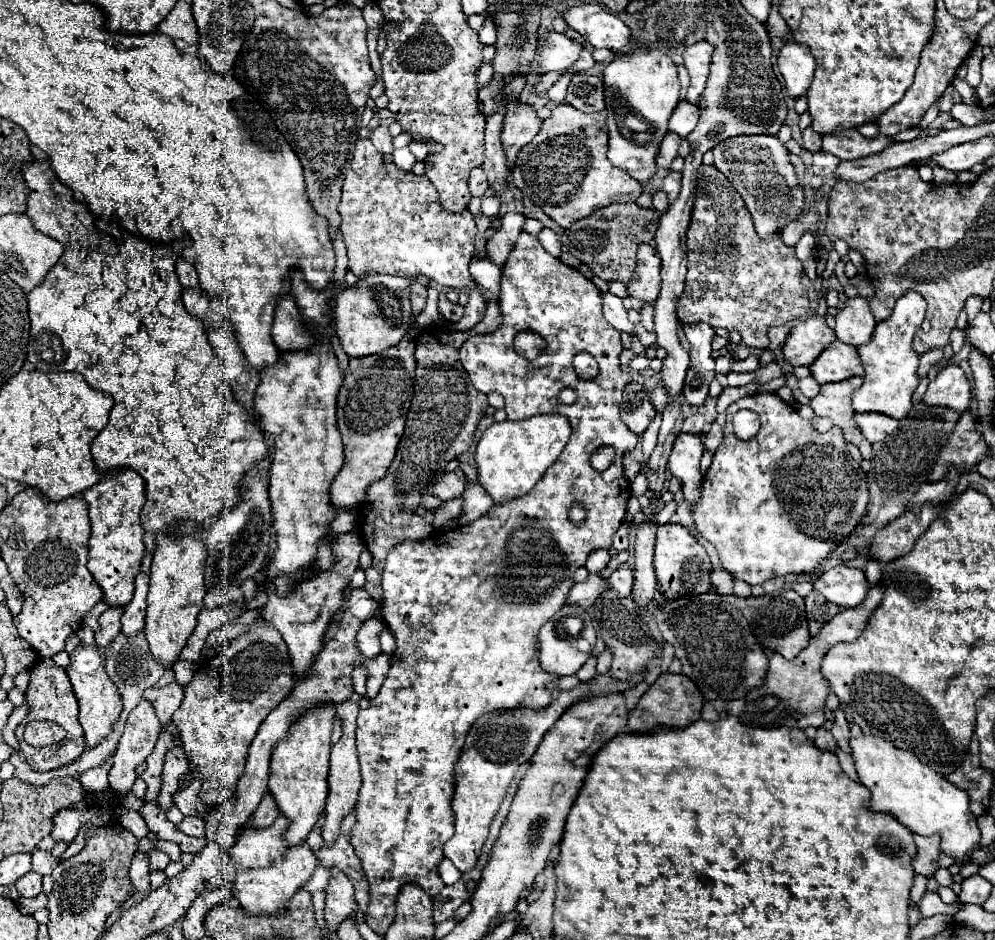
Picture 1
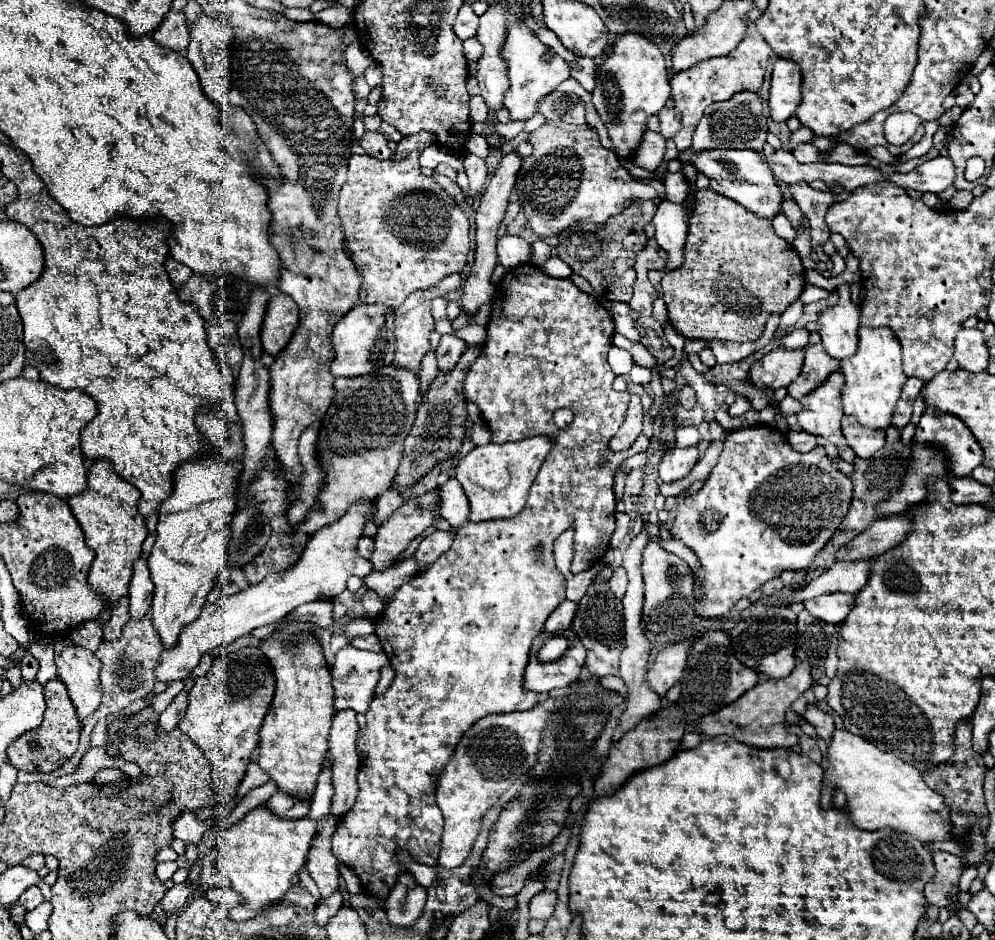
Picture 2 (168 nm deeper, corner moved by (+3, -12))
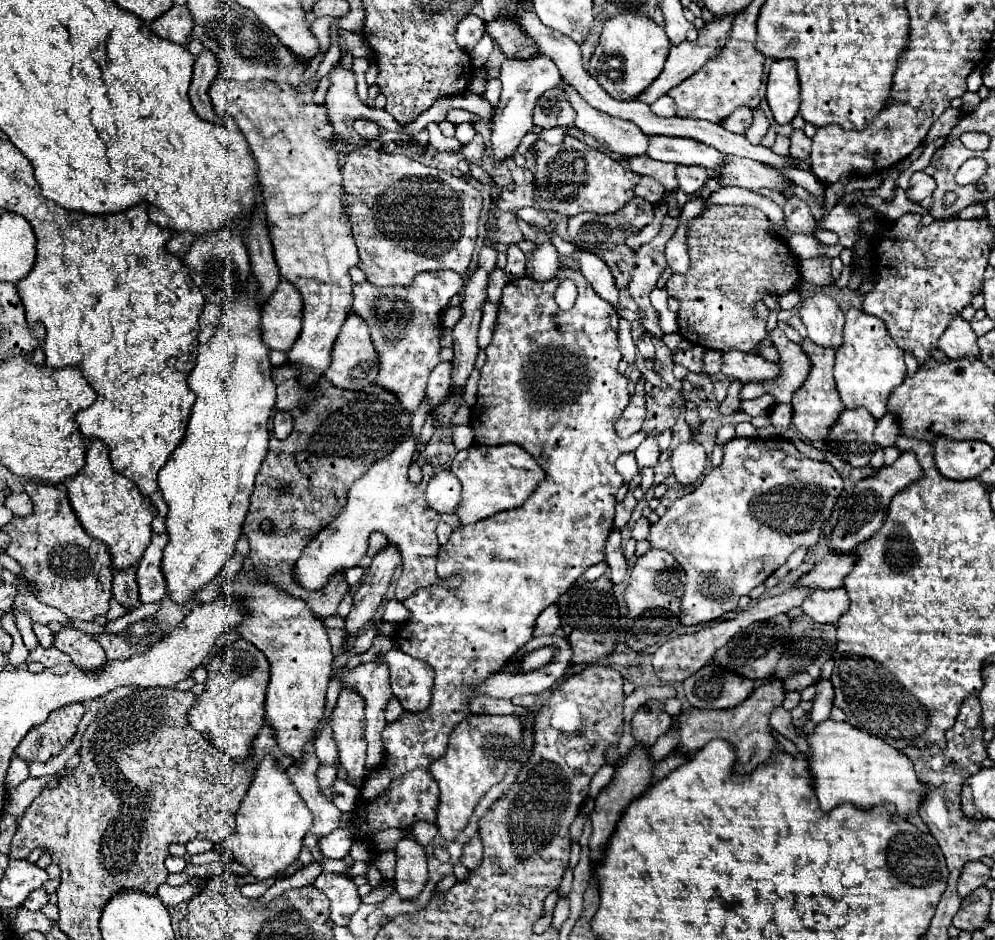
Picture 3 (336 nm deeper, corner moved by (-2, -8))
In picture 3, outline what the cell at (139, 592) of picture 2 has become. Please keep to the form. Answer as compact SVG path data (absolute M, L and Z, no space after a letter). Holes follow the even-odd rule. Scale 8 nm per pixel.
M153 534L149 548L143 554L143 560L137 566L137 586L139 586L139 600L159 602L165 592L165 578L161 572L161 552L167 544L167 534Z

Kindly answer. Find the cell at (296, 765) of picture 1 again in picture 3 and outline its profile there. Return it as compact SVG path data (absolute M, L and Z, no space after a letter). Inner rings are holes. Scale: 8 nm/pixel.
M239 572L233 586L223 584L223 590L225 596L231 596L231 600L243 600L249 610L247 620L237 626L237 632L257 646L271 664L265 722L273 730L279 750L297 764L303 760L305 744L317 740L315 730L325 712L325 694L333 668L333 652L327 630L303 600L293 598L267 582L259 582L253 572Z

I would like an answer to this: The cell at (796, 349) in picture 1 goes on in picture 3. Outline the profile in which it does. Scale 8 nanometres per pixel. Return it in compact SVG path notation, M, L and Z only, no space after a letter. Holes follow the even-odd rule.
M739 350L725 352L725 364L721 368L723 374L733 376L735 380L747 382L767 382L775 380L781 374L781 366L777 362L769 362L757 354L743 354Z

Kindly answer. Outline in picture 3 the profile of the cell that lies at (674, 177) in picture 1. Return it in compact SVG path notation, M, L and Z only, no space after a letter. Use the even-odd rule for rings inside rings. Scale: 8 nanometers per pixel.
M677 166L677 180L679 190L683 190L685 194L695 194L705 184L707 170L699 166Z

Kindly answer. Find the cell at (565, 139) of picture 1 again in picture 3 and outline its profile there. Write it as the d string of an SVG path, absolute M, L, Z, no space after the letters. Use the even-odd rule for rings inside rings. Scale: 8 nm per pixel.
M567 136L561 144L551 146L543 138L533 144L535 180L533 186L549 208L563 216L579 212L613 214L635 198L633 188L639 184L639 174L627 170L619 160L597 148L589 148L575 136Z

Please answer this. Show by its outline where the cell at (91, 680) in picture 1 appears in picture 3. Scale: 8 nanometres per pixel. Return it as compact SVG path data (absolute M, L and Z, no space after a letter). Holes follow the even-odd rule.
M63 628L55 634L55 648L71 656L71 662L85 672L97 672L105 666L105 652L93 636L75 628Z

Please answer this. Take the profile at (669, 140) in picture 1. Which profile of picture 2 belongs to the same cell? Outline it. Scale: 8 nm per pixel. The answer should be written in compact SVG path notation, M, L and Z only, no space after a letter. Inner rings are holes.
M646 130L642 136L642 144L638 144L638 152L634 152L634 164L640 168L646 168L648 172L654 172L664 162L664 150L666 140L662 134Z

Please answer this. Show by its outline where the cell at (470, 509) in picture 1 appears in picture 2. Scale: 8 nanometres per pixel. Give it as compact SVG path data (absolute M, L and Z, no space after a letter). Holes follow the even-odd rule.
M450 478L440 490L440 502L438 502L438 516L450 522L452 528L458 528L468 522L468 500L462 492L456 478Z

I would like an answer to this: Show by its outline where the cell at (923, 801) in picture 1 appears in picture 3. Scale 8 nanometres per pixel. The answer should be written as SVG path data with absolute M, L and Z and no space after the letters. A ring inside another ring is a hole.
M835 720L817 724L815 732L809 734L809 744L813 750L813 754L809 758L809 768L815 778L815 792L817 792L819 804L825 812L833 810L835 806L839 806L843 802L849 802L859 810L873 810L877 806L891 804L891 806L895 806L895 814L891 814L891 820L897 820L897 822L907 820L911 814L919 812L919 806L927 794L927 784L919 782L913 762L901 750L891 748L887 742L879 740L877 736L861 732L847 722L835 722Z

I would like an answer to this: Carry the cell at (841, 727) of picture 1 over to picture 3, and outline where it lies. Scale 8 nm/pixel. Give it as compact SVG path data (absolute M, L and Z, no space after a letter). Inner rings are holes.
M819 680L817 684L817 694L813 698L813 708L809 712L809 718L815 724L821 724L825 720L829 720L831 716L831 708L833 708L833 686L829 680Z

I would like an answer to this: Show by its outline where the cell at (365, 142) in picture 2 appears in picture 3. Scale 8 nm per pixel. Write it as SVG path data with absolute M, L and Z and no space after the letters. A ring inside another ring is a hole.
M359 118L359 120L355 120L353 128L355 128L355 130L357 130L357 134L359 134L363 140L367 140L367 142L371 142L371 140L377 140L377 138L379 138L379 126L377 126L375 122L371 122L371 120Z

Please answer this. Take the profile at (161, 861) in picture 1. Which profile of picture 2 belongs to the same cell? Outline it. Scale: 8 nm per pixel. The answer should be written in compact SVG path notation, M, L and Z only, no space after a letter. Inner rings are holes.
M160 862L160 864L156 866L156 874L158 874L158 878L160 878L162 882L170 880L176 870L178 870L178 864L176 864L176 862Z

